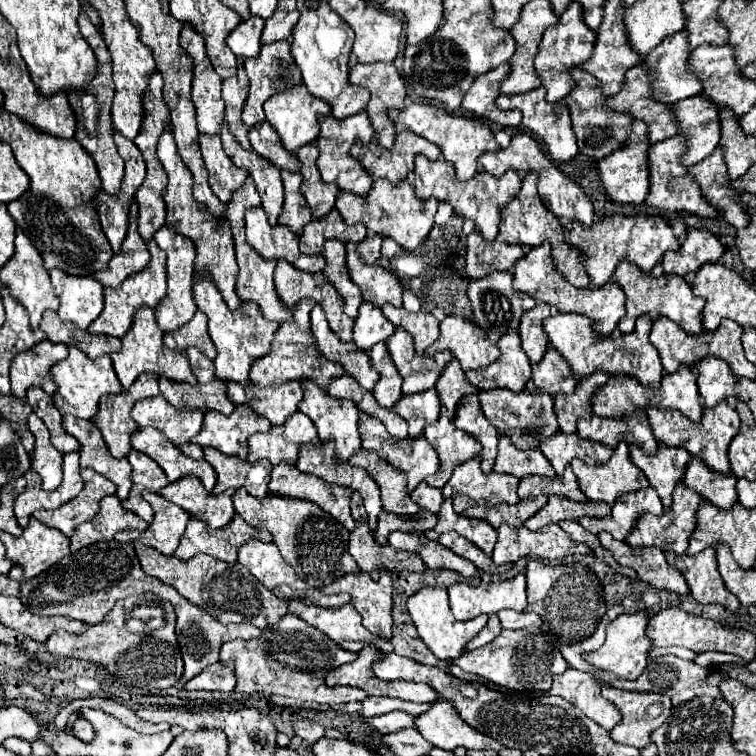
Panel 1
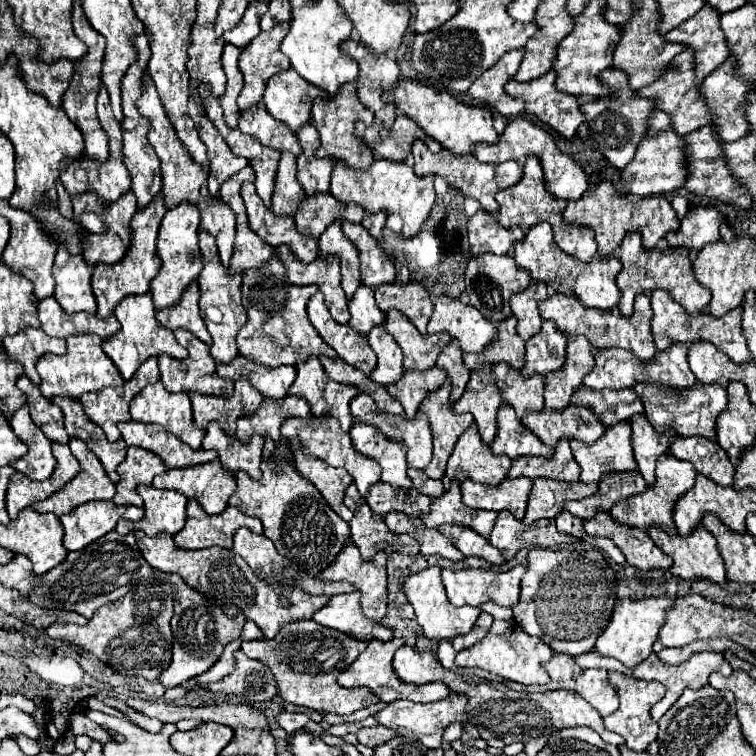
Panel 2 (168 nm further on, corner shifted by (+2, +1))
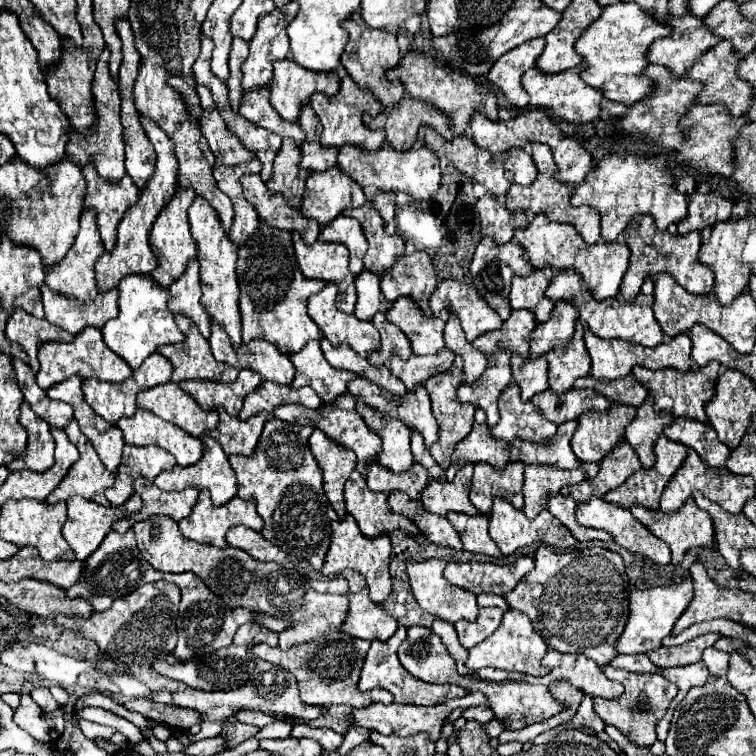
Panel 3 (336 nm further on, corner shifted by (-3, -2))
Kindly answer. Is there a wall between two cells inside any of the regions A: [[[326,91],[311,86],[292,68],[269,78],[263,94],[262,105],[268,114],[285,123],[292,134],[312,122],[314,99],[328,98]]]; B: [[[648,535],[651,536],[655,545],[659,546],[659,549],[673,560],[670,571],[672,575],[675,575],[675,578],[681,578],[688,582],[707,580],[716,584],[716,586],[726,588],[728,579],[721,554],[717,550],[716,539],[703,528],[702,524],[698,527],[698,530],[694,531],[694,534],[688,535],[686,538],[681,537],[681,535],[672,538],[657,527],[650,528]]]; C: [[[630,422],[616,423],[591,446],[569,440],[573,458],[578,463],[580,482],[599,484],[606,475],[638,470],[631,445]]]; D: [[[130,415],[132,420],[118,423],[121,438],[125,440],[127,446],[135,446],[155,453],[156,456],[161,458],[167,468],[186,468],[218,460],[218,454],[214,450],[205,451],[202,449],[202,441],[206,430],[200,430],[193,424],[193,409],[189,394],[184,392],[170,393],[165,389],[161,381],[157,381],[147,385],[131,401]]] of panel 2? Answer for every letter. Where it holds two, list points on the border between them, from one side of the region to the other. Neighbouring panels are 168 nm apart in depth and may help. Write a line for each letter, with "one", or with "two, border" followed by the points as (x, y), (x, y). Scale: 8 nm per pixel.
A: one
B: one
C: one
D: two, border (132, 420), (158, 424), (163, 429), (186, 442), (193, 449), (201, 448)

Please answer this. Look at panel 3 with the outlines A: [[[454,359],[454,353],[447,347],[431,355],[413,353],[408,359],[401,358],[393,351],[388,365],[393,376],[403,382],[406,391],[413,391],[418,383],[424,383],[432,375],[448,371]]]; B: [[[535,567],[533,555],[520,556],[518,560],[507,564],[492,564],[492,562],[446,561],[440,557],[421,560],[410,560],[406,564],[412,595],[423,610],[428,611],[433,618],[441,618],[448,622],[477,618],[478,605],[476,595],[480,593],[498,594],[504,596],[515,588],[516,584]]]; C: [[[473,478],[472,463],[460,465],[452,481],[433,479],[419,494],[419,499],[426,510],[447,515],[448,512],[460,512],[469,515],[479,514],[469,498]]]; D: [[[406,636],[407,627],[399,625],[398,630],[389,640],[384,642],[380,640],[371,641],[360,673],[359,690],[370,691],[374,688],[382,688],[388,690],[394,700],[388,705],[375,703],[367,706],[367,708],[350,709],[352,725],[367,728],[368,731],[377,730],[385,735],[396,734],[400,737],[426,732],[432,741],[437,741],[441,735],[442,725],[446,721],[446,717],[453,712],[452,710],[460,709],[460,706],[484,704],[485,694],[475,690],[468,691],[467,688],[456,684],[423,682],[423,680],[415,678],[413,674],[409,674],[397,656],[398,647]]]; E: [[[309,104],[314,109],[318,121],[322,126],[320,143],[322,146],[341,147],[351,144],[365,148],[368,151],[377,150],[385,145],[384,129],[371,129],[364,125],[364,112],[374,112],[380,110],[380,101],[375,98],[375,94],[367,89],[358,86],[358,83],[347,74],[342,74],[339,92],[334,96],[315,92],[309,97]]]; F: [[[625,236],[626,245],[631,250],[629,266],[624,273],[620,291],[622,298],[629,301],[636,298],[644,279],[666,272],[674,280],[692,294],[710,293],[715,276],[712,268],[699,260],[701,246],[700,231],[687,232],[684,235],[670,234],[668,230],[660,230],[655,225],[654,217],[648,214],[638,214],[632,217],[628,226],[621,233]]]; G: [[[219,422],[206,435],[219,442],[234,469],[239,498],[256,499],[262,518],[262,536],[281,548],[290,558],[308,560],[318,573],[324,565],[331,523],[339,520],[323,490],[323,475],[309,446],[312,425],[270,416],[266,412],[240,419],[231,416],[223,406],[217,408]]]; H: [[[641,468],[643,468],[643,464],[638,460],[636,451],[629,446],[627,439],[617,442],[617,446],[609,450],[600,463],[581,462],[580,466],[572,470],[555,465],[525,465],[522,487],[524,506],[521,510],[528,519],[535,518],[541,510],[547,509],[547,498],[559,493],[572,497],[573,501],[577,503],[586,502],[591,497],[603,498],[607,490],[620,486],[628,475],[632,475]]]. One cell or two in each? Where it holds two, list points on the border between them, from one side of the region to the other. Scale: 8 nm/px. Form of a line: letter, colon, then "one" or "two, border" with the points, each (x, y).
A: one
B: two, border (447, 561), (442, 574), (452, 584), (468, 589), (475, 595)
C: one
D: two, border (469, 693), (462, 697), (451, 698), (434, 705), (393, 702)
E: one
F: one
G: two, border (270, 416), (263, 424), (259, 438), (250, 454), (231, 453), (227, 456)
H: two, border (599, 463), (597, 474), (594, 477), (588, 477), (574, 484), (566, 484), (560, 492)

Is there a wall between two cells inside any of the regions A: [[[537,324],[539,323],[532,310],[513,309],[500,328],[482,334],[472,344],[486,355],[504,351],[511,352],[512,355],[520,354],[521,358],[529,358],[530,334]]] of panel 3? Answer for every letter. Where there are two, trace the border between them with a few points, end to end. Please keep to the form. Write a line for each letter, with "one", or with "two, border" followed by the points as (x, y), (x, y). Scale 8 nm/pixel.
A: one

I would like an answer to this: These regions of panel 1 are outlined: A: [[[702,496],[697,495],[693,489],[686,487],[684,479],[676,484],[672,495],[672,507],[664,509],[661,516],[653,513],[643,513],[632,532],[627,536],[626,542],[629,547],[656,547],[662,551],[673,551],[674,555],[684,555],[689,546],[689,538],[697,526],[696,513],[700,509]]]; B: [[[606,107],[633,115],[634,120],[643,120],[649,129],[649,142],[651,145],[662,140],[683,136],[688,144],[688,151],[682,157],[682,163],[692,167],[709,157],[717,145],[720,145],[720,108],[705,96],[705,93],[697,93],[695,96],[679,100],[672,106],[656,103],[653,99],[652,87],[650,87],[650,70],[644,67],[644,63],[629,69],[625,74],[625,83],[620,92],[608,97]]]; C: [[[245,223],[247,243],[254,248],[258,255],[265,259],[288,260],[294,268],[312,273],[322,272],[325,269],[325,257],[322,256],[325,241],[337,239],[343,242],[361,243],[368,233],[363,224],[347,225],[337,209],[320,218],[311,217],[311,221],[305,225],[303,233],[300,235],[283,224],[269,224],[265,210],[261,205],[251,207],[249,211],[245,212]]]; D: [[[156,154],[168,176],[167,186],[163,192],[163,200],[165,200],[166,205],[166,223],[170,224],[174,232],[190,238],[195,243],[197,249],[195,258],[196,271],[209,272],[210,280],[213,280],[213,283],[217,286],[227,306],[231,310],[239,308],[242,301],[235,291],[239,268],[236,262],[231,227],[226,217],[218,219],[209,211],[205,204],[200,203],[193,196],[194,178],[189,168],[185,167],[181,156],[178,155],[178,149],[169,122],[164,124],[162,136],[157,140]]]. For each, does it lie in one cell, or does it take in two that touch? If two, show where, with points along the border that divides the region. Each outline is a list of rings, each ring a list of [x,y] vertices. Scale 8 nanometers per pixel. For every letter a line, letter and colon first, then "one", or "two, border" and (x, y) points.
A: one
B: two, border (672, 106), (676, 120), (678, 134)
C: two, border (298, 235), (298, 248), (303, 253), (321, 254)
D: one

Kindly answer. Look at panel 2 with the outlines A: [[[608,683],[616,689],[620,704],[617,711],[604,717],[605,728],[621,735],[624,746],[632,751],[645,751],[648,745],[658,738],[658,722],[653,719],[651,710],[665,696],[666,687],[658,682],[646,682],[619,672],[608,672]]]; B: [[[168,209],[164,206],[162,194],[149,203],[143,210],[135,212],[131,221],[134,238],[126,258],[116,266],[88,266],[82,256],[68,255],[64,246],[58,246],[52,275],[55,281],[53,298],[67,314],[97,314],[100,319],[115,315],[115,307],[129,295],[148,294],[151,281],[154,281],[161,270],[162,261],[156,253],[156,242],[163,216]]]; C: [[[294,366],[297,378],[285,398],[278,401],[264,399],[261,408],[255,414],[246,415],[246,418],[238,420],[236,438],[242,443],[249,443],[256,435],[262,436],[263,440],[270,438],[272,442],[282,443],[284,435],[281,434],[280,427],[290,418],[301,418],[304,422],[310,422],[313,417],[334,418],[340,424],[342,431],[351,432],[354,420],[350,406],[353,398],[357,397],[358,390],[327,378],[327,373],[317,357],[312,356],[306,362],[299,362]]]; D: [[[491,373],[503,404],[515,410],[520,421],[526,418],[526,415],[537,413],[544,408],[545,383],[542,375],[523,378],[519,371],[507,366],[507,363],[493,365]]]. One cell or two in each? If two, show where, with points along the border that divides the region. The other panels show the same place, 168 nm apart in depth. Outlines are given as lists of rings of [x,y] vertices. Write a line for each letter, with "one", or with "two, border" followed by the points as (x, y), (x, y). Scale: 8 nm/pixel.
A: one
B: two, border (94, 266), (90, 282), (93, 299), (96, 302), (96, 313)
C: two, border (288, 395), (303, 398), (314, 416)
D: one

